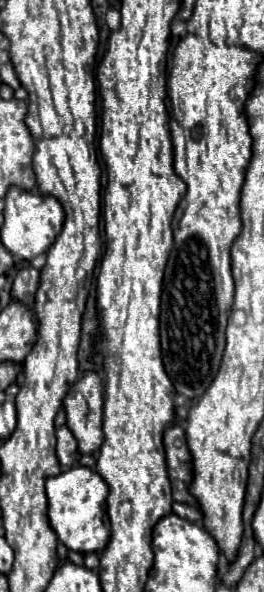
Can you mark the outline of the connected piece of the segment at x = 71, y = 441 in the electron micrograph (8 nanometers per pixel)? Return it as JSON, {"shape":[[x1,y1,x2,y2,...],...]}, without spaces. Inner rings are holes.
{"shape":[[61,426,61,428,57,428,55,436,57,436,57,458,59,458,59,464,63,468,71,468,73,464,79,464,81,452,77,448,77,440,71,434,71,430,67,426]]}

